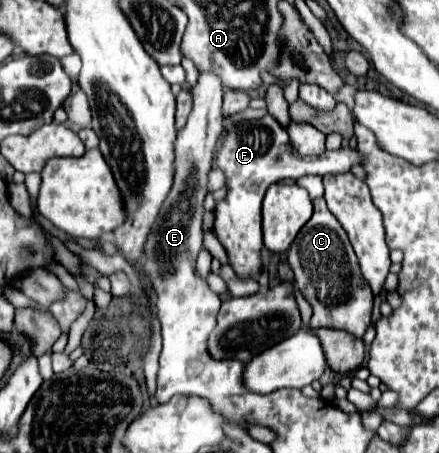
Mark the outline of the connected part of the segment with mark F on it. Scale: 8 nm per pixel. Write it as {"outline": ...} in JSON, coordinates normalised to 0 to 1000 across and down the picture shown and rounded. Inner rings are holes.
{"outline":[[[615,256],[588,265],[551,265],[542,274],[524,274],[515,296],[497,322],[487,366],[510,380],[515,437],[492,450],[487,477],[487,517],[506,534],[519,556],[524,587],[547,609],[583,609],[597,592],[597,437],[615,406],[647,393],[688,393],[702,384],[747,384],[747,380],[784,380],[815,358],[820,340],[779,322],[761,336],[738,336],[729,344],[702,344],[688,353],[674,336],[665,336],[656,291]]]}

